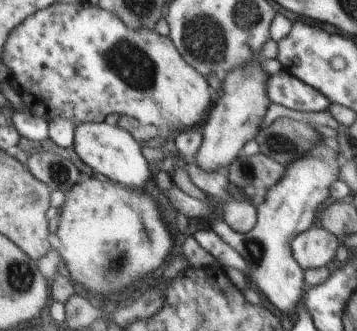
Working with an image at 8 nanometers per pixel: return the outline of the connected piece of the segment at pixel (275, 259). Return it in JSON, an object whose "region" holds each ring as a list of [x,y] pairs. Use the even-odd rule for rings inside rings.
{"region":[[[334,141],[315,144],[313,150],[295,158],[289,166],[285,167],[283,178],[269,188],[265,201],[256,207],[255,228],[247,234],[236,233],[227,223],[217,218],[207,201],[190,197],[178,187],[172,186],[165,190],[165,197],[169,198],[175,209],[187,217],[210,218],[209,228],[213,228],[229,246],[241,254],[249,266],[249,281],[254,289],[260,288],[269,302],[285,315],[297,313],[297,304],[304,302],[305,289],[304,270],[295,260],[291,252],[291,242],[303,234],[305,230],[315,227],[317,208],[327,198],[331,197],[333,182],[340,179],[341,164],[339,150]]]}

